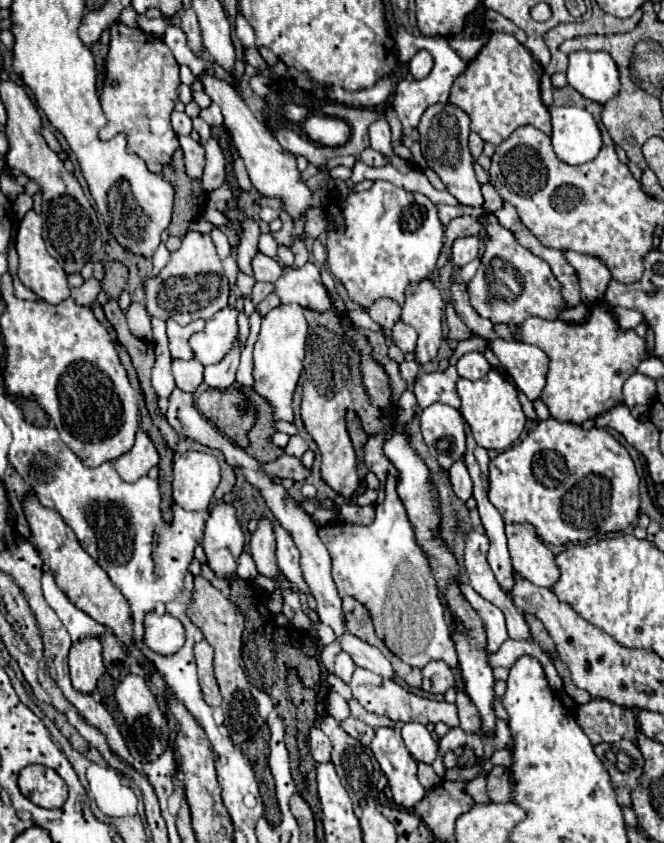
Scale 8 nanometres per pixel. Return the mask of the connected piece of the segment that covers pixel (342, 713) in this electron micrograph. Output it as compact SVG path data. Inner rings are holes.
M330 692L330 694L328 694L326 710L328 710L328 714L332 714L338 722L342 722L344 718L348 718L348 716L350 716L348 702L346 702L340 694L336 694L336 692Z

